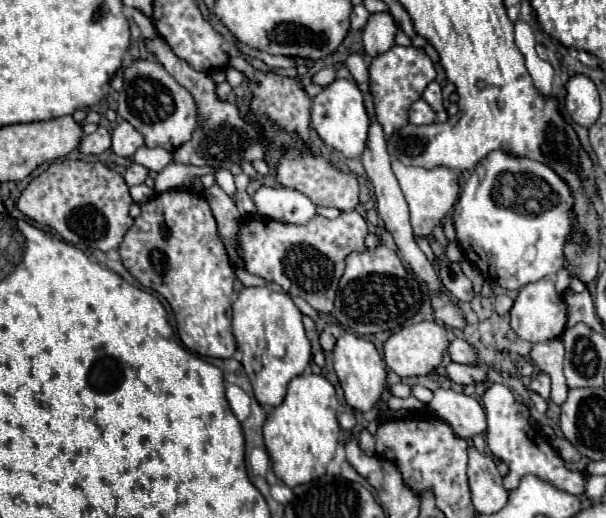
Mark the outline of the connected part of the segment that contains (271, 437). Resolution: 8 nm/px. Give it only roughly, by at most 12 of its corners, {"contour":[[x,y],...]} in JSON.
{"contour":[[302,374],[264,424],[290,488],[326,474],[340,438],[336,390]]}

